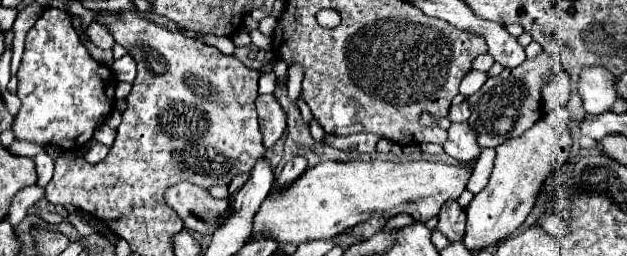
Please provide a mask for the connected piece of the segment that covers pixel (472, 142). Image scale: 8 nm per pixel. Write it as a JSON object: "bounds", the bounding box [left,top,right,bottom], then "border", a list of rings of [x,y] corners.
{"bounds":[444,121,480,163],"border":[[[466,121],[452,123],[452,127],[448,129],[448,141],[444,143],[444,151],[460,163],[476,161],[476,157],[480,155],[480,147],[474,131]]]}

